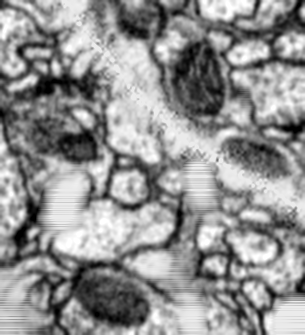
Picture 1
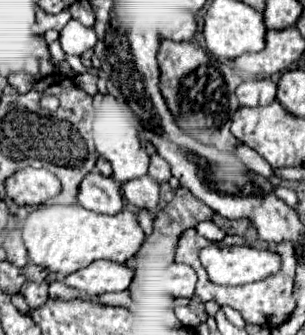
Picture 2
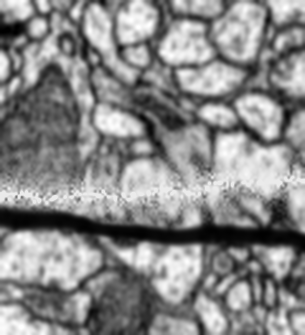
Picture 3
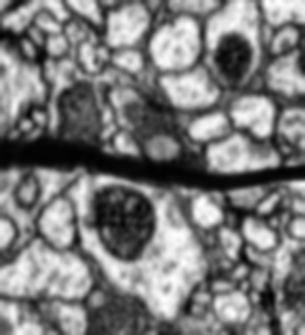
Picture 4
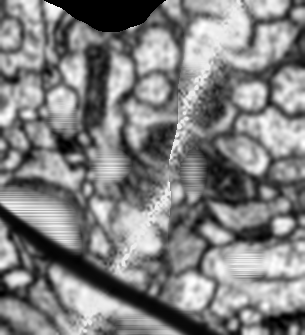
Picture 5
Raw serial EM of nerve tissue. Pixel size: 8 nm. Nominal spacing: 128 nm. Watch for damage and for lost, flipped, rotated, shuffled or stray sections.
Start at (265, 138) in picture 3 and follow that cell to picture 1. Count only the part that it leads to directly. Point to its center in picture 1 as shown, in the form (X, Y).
(295, 46)

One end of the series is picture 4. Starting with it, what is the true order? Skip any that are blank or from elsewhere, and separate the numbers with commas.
4, 3, 5, 2, 1

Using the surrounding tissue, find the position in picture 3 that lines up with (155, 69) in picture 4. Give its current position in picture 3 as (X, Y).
(157, 68)

